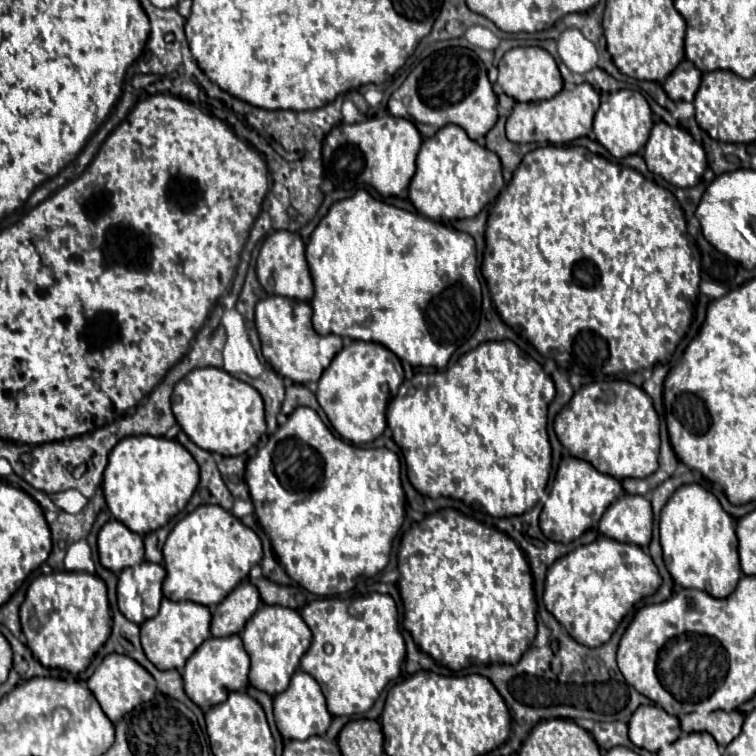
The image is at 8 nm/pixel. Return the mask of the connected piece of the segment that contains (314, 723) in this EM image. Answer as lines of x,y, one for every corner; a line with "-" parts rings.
302,670
294,672
288,690
274,696
274,718
276,718
276,726
278,726
280,734
286,740
306,740
316,734
324,736
332,722
332,716
326,708
326,700
322,696
320,684
310,674
306,674

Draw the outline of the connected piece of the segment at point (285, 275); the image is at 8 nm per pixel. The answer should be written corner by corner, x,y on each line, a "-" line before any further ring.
278,230
272,232
258,254
256,260
256,274
260,284
264,286
264,290
268,294
276,294
276,296
286,296
286,298
296,298
302,302
310,302
314,296
314,286
312,286
312,278
310,278
310,270
304,258
304,242
298,234
292,234
288,230

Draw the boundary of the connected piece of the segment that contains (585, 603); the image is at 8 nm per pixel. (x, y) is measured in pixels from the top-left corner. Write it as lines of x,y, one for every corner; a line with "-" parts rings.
598,536
592,544
578,546
550,566
544,584
544,606
578,644
596,648
606,644
624,616
642,598
652,596
660,584
658,568
640,546

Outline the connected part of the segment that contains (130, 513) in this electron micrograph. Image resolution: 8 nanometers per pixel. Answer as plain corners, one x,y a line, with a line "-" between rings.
130,436
112,448
104,470
102,490
112,516
132,532
144,536
162,528
172,516
184,510
198,486
198,472
196,460
176,440

